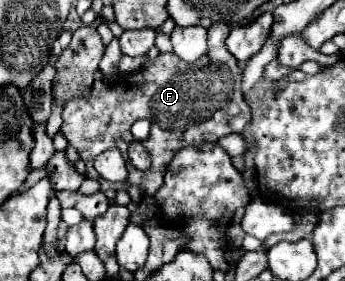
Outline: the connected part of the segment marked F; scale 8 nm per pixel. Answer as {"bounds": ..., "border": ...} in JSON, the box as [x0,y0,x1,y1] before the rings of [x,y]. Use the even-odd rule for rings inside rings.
{"bounds":[61,23,251,195],"border":[[[225,23],[209,27],[209,49],[207,57],[201,57],[195,65],[179,63],[173,53],[161,53],[153,63],[131,77],[119,77],[111,85],[95,81],[91,89],[91,101],[69,101],[63,109],[61,133],[71,147],[75,147],[81,159],[87,163],[87,177],[99,181],[101,191],[123,189],[137,185],[141,193],[153,195],[163,185],[163,169],[171,155],[187,145],[201,141],[217,141],[229,133],[241,133],[251,121],[251,107],[247,107],[241,93],[241,69],[225,47],[229,27]],[[137,119],[151,121],[151,133],[145,139],[145,149],[151,153],[151,169],[143,175],[129,165],[129,175],[121,183],[105,181],[93,167],[93,159],[117,147],[127,159],[127,147],[133,141],[131,125]]]}

